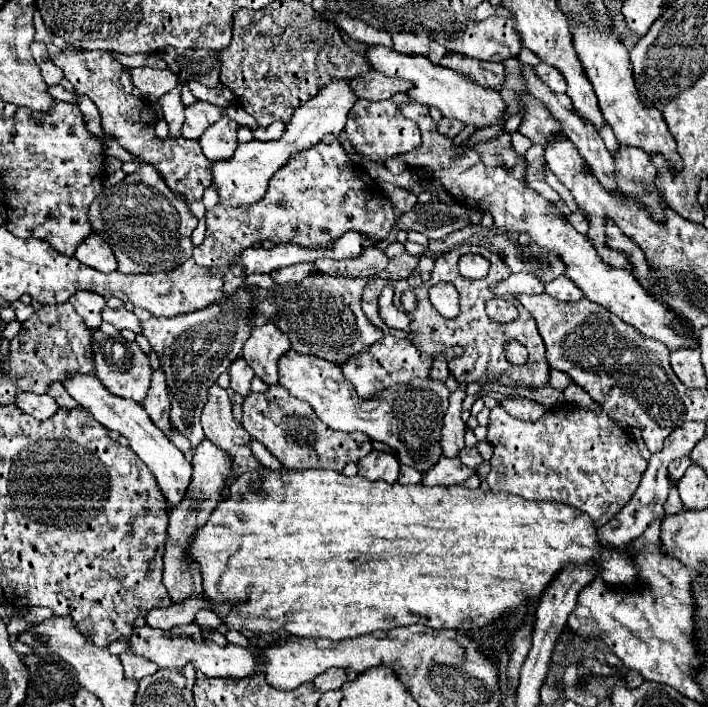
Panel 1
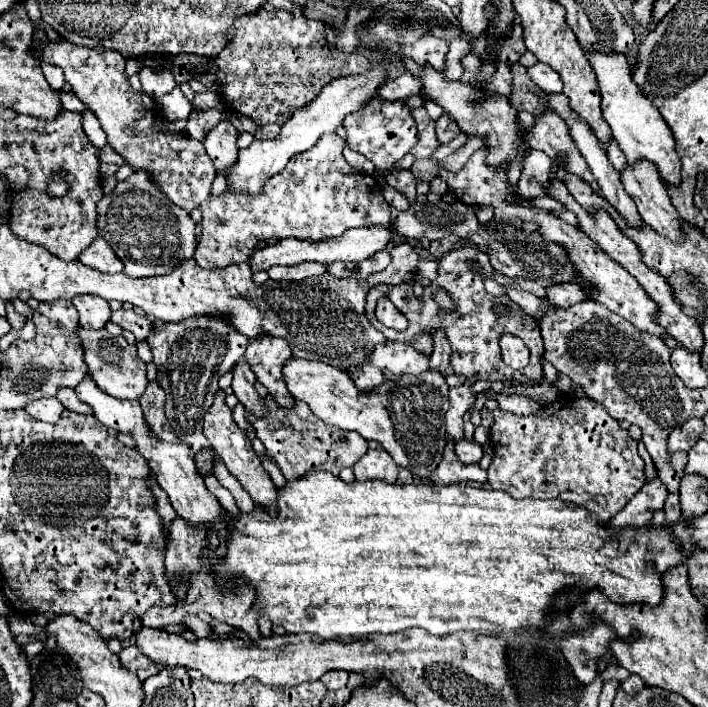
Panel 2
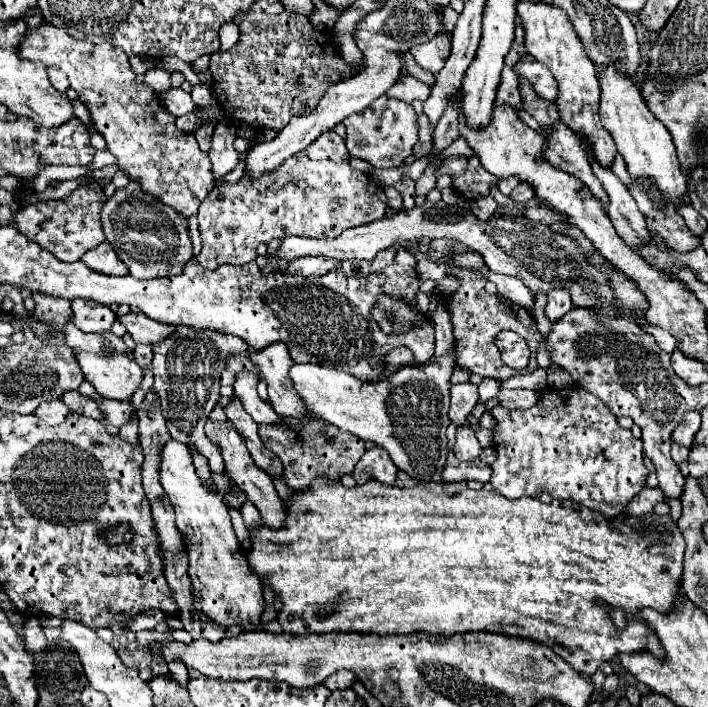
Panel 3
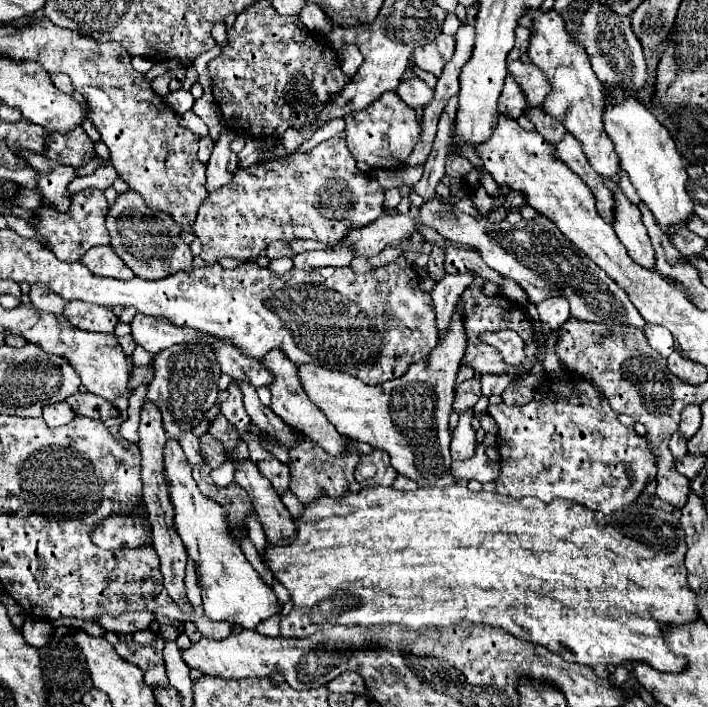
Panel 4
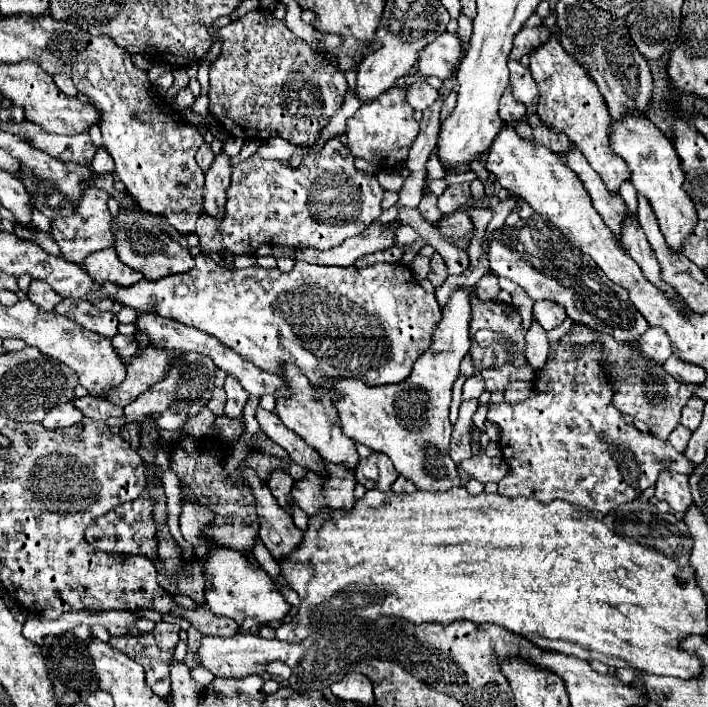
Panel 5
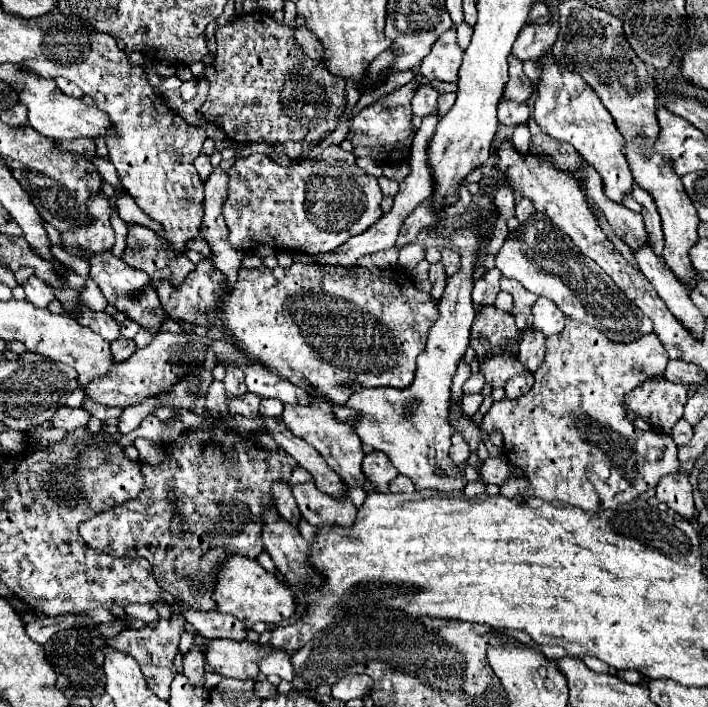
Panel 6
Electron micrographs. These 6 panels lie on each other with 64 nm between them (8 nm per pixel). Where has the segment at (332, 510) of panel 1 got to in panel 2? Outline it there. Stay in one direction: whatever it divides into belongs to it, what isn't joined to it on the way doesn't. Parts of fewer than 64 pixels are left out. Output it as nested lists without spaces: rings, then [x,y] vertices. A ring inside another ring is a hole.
[[[308,472],[276,488],[276,492],[278,510],[274,516],[262,506],[254,506],[252,512],[238,512],[238,516],[224,510],[222,516],[228,526],[226,554],[218,556],[220,536],[216,530],[208,530],[204,556],[212,564],[216,588],[224,588],[230,580],[246,580],[256,590],[256,602],[250,612],[268,616],[272,624],[284,626],[288,634],[342,638],[376,632],[394,634],[418,626],[430,634],[446,636],[458,630],[490,634],[534,626],[562,638],[560,650],[570,662],[574,676],[582,684],[590,684],[596,678],[596,662],[606,654],[614,632],[604,624],[576,632],[568,614],[544,624],[544,614],[552,608],[554,594],[576,584],[580,588],[574,598],[576,604],[584,590],[598,586],[612,602],[660,604],[662,572],[682,564],[680,548],[666,522],[660,528],[648,524],[640,532],[628,528],[628,532],[612,534],[598,522],[598,516],[576,504],[516,500],[504,490],[470,488],[464,482],[452,486],[404,486],[386,484],[384,480],[344,482],[332,472]],[[648,558],[654,560],[654,568],[646,564]]]

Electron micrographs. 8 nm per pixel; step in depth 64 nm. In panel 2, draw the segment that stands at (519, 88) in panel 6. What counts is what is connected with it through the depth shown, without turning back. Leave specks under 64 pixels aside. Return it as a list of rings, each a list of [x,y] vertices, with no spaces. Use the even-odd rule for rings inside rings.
[[[534,64],[532,68],[528,68],[530,78],[536,82],[538,88],[542,88],[544,92],[560,92],[564,88],[560,74],[554,68],[548,68],[548,64]]]

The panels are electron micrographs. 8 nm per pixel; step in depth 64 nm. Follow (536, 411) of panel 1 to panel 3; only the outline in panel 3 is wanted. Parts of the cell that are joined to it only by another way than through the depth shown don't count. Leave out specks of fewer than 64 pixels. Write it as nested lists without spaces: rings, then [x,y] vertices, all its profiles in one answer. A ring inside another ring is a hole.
[[[500,390],[498,400],[508,410],[528,410],[538,402],[538,394],[534,390]]]

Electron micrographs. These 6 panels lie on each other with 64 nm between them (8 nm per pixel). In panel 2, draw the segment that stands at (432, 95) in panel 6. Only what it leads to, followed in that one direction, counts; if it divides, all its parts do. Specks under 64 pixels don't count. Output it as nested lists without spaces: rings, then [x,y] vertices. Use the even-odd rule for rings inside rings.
[[[400,74],[398,78],[388,78],[388,82],[380,88],[376,88],[374,98],[382,98],[382,100],[404,100],[406,96],[412,94],[420,94],[420,80],[414,78],[412,74]]]

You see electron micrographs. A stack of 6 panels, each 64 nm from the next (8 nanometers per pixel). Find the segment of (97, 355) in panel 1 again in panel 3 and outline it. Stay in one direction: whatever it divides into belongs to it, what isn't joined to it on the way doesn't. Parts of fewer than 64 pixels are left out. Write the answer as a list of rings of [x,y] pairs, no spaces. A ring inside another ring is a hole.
[[[74,324],[64,328],[68,346],[76,352],[76,358],[80,362],[80,368],[84,372],[84,378],[96,388],[96,392],[104,398],[116,398],[116,400],[130,400],[134,390],[140,388],[140,382],[144,378],[144,370],[134,360],[132,350],[124,344],[124,340],[112,332],[92,332],[86,334],[78,330]]]

